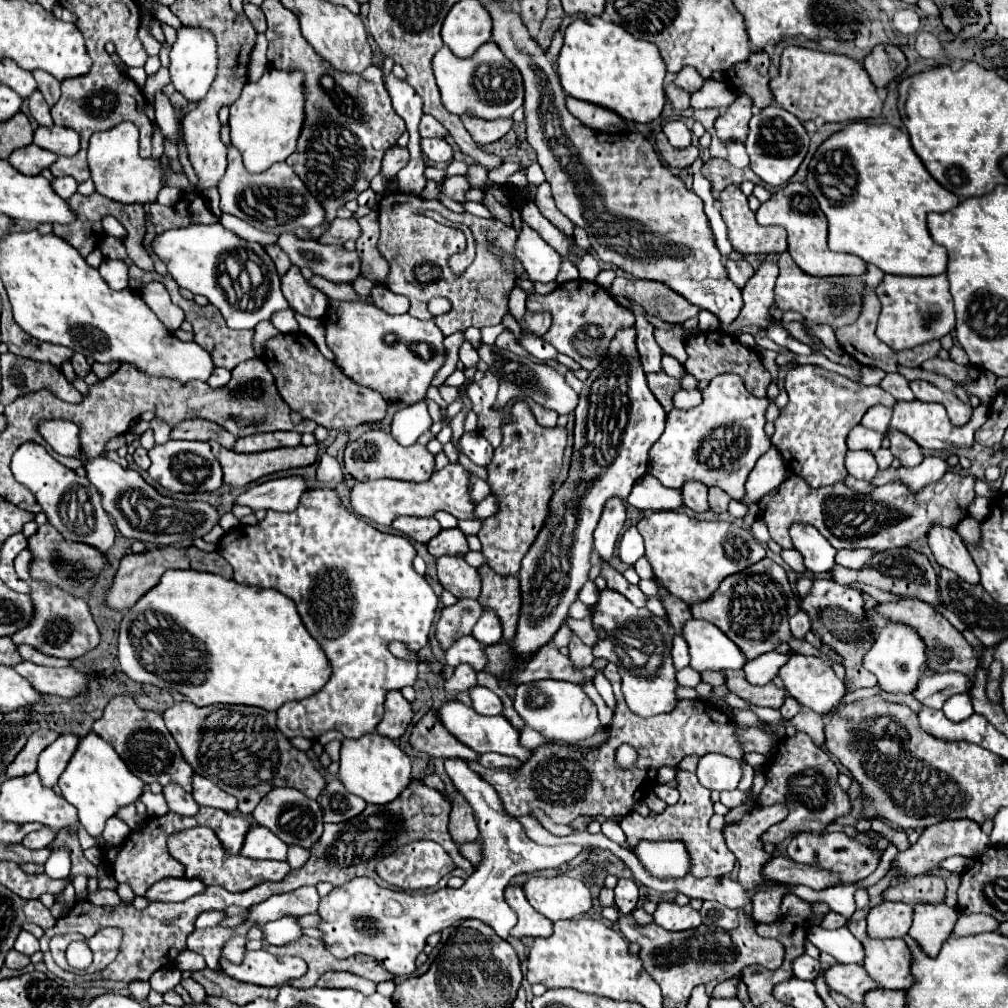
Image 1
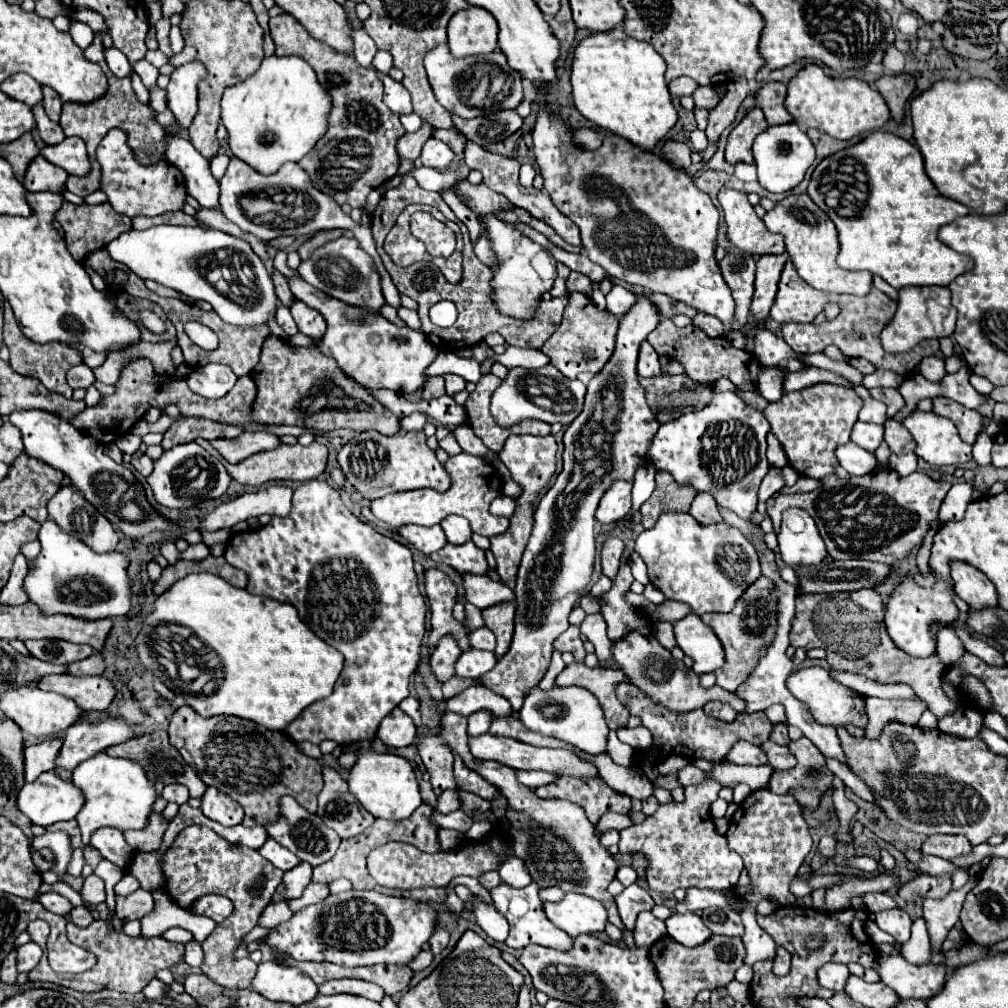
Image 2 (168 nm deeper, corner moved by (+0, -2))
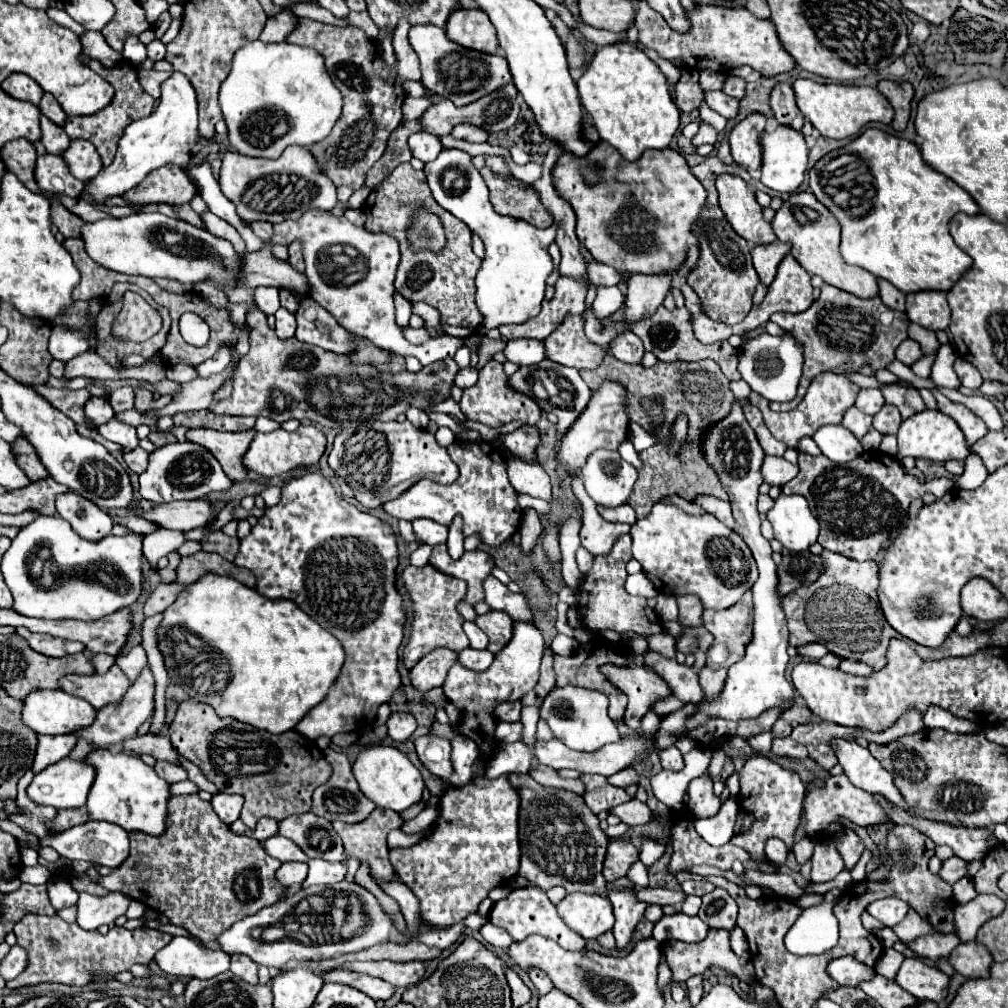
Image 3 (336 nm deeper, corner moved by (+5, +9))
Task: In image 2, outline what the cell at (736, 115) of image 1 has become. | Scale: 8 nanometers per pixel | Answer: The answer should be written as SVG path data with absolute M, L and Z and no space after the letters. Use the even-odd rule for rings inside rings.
M754 107L746 113L746 117L730 131L728 135L728 143L726 143L726 161L728 163L738 163L738 161L746 161L752 163L752 143L754 137L758 133L762 133L766 129L766 121L764 121L764 113Z

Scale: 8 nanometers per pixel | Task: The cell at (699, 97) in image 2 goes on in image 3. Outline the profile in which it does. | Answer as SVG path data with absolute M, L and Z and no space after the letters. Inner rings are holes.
M717 90L705 92L705 102L707 102L715 112L719 112L721 116L725 116L727 120L735 118L737 112L739 112L739 100L727 96L725 92L717 92Z

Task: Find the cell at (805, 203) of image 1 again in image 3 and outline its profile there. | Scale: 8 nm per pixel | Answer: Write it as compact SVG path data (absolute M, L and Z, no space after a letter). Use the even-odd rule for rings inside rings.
M811 192L793 194L789 200L785 200L781 210L777 210L771 226L781 242L793 244L791 254L809 274L817 274L827 284L833 284L835 288L841 288L849 294L857 294L857 298L863 298L863 300L875 298L879 294L877 278L873 278L873 274L869 274L867 270L849 266L843 260L839 252L839 242L841 242L839 222Z

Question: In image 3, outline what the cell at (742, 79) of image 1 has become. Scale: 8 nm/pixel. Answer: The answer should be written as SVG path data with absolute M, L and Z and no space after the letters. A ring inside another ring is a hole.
M781 82L775 86L775 90L771 92L771 108L773 108L773 116L777 118L779 124L789 126L793 130L801 130L805 118L803 118L801 110L797 110L795 92L789 84Z

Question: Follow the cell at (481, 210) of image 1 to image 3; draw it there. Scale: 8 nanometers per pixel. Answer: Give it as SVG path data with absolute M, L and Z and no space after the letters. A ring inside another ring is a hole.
M589 262L589 280L597 286L617 286L625 282L625 272L605 266L601 262Z

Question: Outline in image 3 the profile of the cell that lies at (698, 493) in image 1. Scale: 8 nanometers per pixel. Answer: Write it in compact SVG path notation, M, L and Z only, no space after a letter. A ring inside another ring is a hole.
M697 496L695 498L695 504L699 504L703 510L707 510L709 514L713 514L717 520L721 520L727 528L735 530L735 520L731 516L731 506L729 502L723 502L723 500L717 500L713 496Z

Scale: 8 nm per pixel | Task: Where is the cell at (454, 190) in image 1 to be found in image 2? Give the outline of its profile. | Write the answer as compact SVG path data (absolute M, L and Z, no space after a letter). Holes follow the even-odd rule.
M460 181L456 185L456 191L458 191L460 201L466 207L470 207L472 211L492 213L492 211L498 211L498 209L510 209L512 207L512 203L506 203L506 197L494 193L486 185L472 185L468 181Z

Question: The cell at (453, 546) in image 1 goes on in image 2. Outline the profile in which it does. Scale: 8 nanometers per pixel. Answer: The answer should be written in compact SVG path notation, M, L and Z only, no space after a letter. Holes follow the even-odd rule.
M466 541L462 545L448 543L442 549L434 551L430 557L436 563L446 563L446 565L454 567L458 573L484 575L486 569L488 569L484 551L480 547L476 547L472 541Z

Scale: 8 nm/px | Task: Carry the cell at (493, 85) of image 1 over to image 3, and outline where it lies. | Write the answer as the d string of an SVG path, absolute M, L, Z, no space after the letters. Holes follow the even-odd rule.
M433 24L425 26L411 26L409 30L409 44L419 56L421 64L421 82L431 92L449 98L455 106L471 104L489 92L501 88L505 82L511 82L507 60L501 56L491 54L477 54L475 50L465 50L463 46L451 42L443 28L437 28Z

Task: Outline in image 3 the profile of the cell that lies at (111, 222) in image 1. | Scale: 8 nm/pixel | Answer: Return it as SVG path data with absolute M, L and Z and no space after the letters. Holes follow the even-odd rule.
M131 214L127 218L107 218L93 224L85 224L81 228L81 240L85 242L85 252L103 268L121 272L121 274L139 274L147 278L173 278L179 282L211 282L217 288L235 286L233 274L237 274L239 254L235 254L233 246L225 238L217 238L207 230L195 228L189 222L169 218L165 214ZM157 230L171 230L175 234L185 236L187 250L175 252L155 242Z

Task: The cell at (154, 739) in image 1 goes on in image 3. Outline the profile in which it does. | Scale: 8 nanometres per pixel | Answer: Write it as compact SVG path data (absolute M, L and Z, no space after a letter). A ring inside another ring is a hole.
M179 756L179 762L181 762L181 766L187 770L189 780L191 780L191 782L195 782L195 784L199 786L199 790L207 790L207 792L211 792L211 794L217 794L217 792L219 792L219 790L217 790L217 786L213 786L213 782L209 782L209 780L201 774L201 770L199 770L197 766L193 766L189 760L185 760L185 758L181 758L181 756Z

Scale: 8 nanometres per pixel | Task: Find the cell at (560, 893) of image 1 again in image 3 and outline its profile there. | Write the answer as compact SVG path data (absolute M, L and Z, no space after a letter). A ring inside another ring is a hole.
M567 894L567 898L557 904L557 910L563 922L585 940L605 934L615 924L609 898L597 894Z

